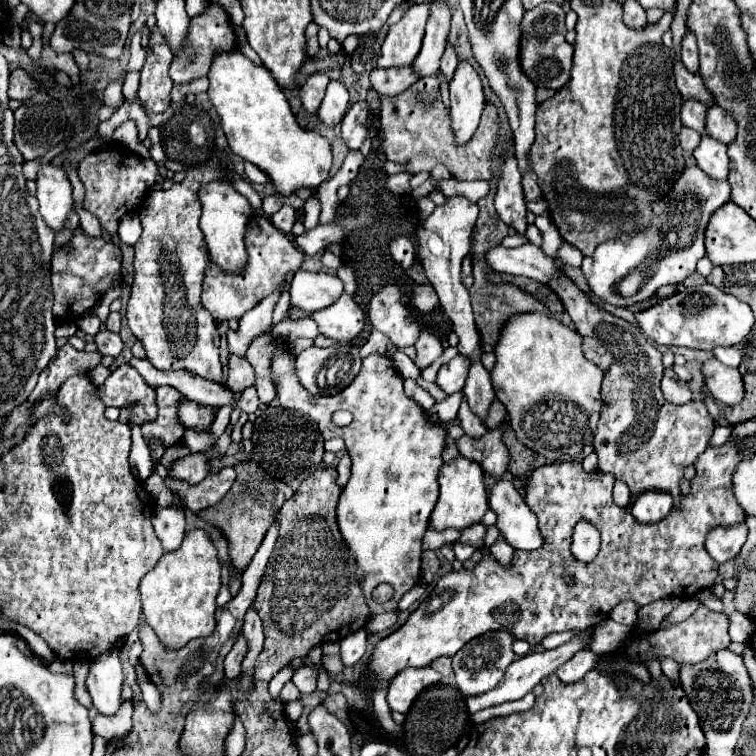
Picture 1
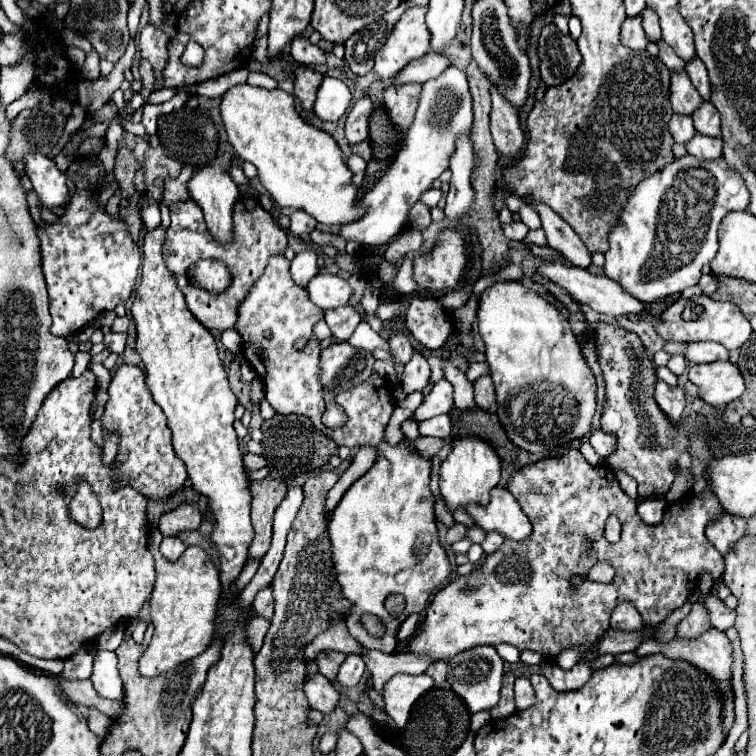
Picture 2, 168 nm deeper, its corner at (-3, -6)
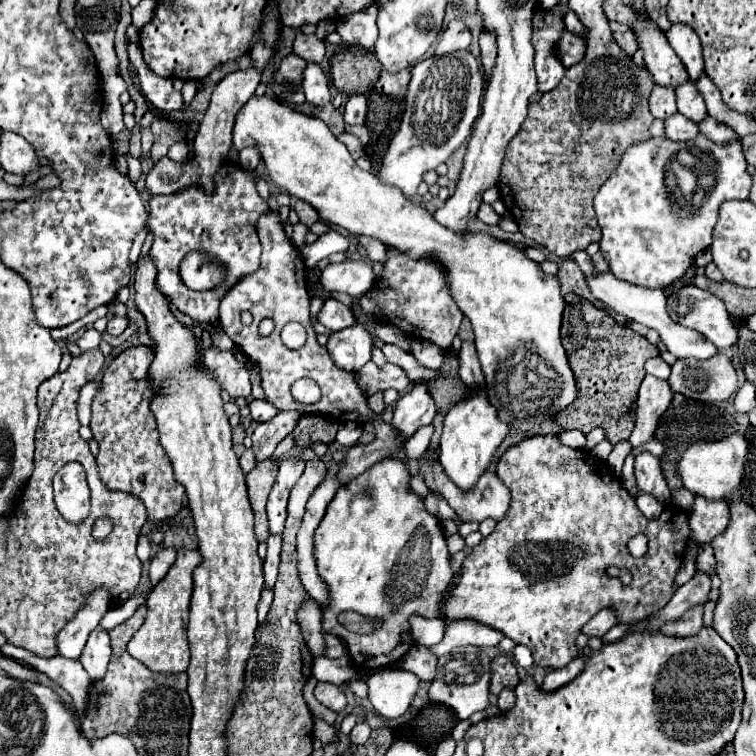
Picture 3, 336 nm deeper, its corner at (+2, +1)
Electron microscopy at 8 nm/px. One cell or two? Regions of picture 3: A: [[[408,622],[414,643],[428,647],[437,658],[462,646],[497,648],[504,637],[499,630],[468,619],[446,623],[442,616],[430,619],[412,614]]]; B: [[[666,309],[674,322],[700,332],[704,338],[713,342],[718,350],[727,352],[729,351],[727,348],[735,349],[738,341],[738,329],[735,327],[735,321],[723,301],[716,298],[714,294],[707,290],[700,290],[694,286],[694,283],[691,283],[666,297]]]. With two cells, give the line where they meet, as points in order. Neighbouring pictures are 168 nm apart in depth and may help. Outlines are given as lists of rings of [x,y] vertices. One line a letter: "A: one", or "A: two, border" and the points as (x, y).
A: two, border (446, 623), (442, 638), (437, 643), (428, 647)
B: one

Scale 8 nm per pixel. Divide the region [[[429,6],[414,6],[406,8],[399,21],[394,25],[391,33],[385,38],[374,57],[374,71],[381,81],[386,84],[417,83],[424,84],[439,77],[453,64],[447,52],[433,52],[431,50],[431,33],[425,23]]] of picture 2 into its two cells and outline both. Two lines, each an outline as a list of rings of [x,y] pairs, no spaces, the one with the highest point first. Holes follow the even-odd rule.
[[[429,6],[406,8],[374,57],[374,71],[381,81],[392,83],[410,61],[431,51],[431,33],[425,23]]]
[[[431,50],[426,55],[410,61],[402,69],[402,72],[393,78],[392,83],[424,84],[425,81],[431,81],[439,77],[452,64],[451,56],[448,56],[447,52],[433,52]]]

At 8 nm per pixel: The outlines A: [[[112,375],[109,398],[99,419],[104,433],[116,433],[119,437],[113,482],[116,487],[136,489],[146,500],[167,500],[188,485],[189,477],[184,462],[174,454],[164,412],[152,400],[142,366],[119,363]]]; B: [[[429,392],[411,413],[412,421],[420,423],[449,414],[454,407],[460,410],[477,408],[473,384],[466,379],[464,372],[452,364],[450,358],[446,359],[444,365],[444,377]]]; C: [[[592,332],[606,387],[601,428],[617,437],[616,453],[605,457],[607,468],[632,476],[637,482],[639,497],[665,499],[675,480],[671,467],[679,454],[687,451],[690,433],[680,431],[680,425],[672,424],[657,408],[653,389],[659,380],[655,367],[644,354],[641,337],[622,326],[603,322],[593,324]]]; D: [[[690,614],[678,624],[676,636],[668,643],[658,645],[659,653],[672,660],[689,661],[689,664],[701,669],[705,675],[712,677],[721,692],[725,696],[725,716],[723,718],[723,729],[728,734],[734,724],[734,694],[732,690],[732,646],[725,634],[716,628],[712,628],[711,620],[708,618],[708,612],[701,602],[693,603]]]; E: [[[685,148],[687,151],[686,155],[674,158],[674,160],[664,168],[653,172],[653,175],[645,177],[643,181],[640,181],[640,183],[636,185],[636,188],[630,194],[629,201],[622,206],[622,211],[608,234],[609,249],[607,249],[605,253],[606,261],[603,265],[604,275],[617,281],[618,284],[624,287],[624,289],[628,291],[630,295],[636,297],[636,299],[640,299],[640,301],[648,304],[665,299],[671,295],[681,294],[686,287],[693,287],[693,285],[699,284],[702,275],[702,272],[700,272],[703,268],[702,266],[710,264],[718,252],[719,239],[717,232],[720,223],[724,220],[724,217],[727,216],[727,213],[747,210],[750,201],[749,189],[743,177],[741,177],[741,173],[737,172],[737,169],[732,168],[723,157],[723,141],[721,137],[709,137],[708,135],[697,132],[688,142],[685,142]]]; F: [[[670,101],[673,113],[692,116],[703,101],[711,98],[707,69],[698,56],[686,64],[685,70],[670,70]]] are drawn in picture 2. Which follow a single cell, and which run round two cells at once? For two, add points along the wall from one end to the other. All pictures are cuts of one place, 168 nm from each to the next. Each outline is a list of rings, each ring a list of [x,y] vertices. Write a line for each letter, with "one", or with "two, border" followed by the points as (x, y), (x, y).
A: one
B: two, border (443, 378), (452, 386), (454, 406)
C: one
D: two, border (711, 628), (702, 632), (694, 639), (675, 637)
E: two, border (687, 154), (697, 156), (700, 159), (714, 159), (722, 156)
F: two, border (685, 69), (693, 86), (703, 100)

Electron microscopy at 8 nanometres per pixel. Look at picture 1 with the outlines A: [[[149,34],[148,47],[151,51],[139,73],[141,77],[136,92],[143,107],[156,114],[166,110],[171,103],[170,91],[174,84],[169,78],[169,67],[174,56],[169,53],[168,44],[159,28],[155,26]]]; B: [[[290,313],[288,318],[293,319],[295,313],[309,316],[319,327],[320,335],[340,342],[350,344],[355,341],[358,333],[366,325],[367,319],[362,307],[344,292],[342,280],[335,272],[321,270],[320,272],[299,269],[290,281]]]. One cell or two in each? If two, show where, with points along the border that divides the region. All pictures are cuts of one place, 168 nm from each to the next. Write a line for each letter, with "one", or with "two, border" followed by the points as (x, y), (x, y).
A: one
B: two, border (344, 292), (327, 306), (315, 310), (309, 316)

